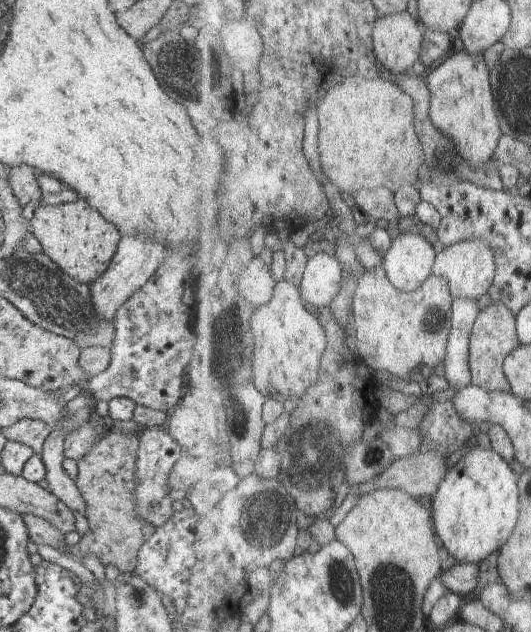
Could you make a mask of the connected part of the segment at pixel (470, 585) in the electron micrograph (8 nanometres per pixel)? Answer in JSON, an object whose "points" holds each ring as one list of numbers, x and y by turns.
{"points":[[460,562,453,568,443,571,438,579,454,592,471,596,479,585,481,578,480,563]]}

